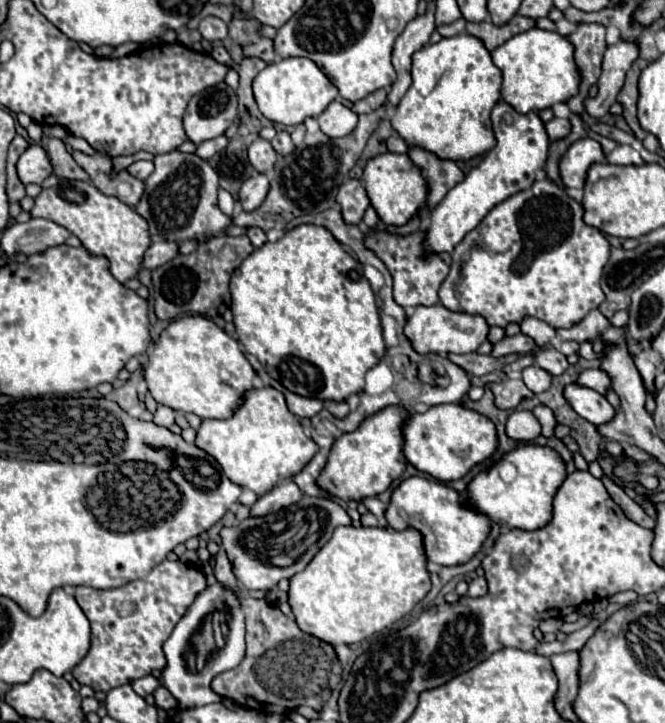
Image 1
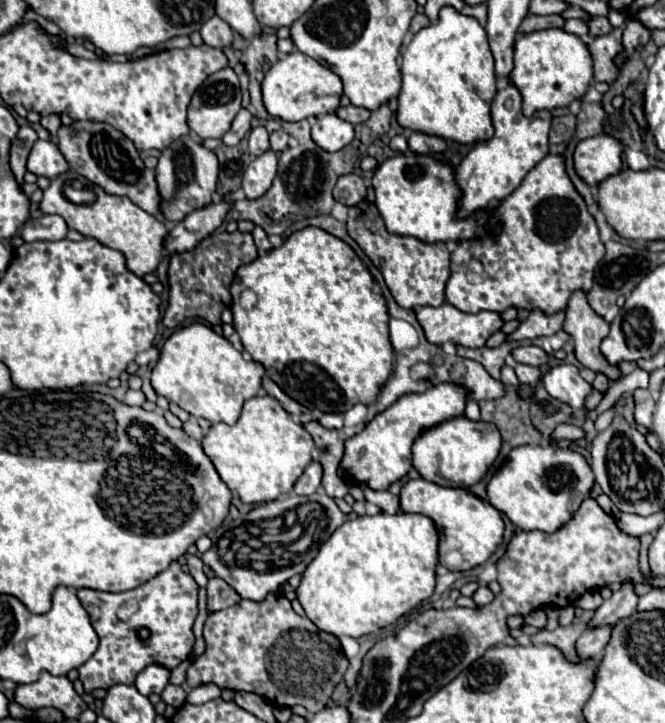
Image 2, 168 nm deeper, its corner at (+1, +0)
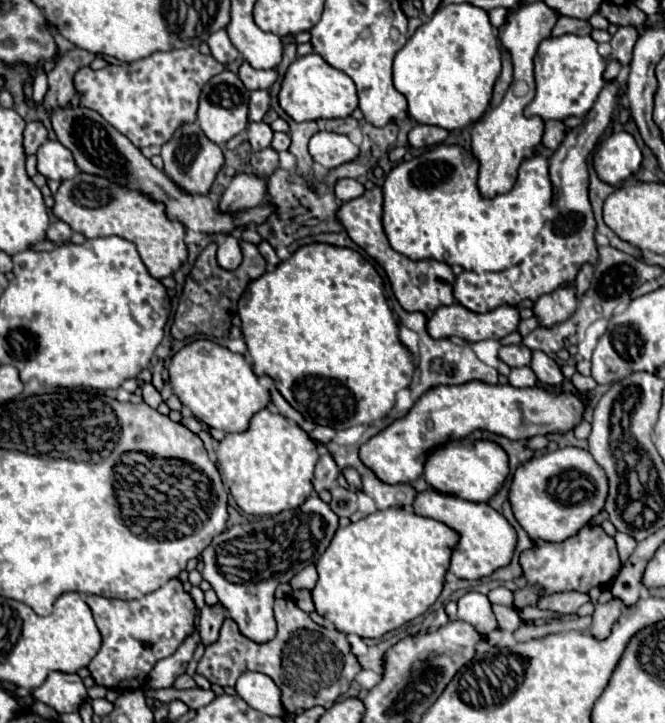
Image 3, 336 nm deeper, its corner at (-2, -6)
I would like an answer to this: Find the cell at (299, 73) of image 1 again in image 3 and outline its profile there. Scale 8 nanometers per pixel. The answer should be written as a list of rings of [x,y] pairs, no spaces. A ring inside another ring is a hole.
[[[312,52],[294,60],[284,76],[282,90],[278,94],[280,106],[296,122],[318,120],[318,118],[348,118],[358,108],[356,86],[350,76],[332,68],[320,54]]]

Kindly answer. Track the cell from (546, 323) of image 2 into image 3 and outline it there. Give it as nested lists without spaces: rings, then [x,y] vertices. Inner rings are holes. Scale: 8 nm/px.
[[[560,286],[550,294],[540,296],[534,304],[534,314],[538,316],[542,326],[552,326],[556,322],[564,322],[578,308],[578,296],[574,286]]]

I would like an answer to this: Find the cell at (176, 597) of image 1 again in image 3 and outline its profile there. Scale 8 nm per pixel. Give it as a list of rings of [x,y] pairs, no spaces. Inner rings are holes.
[[[176,578],[140,600],[110,600],[104,596],[86,596],[86,604],[92,608],[96,626],[102,634],[102,648],[88,664],[88,670],[96,684],[116,690],[144,688],[154,664],[176,652],[184,636],[192,632],[196,616],[190,594],[184,592],[182,584]]]

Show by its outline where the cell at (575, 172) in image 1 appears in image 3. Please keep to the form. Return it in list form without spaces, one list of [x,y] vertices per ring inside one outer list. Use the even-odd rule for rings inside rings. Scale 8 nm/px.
[[[628,132],[612,134],[602,142],[602,150],[594,154],[594,170],[600,180],[618,184],[640,170],[642,152]]]

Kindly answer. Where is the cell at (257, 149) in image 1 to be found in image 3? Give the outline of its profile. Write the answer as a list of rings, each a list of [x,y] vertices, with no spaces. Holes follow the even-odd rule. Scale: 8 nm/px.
[[[250,122],[246,134],[248,134],[248,142],[250,142],[252,150],[258,152],[258,150],[264,150],[270,146],[274,132],[266,122]]]

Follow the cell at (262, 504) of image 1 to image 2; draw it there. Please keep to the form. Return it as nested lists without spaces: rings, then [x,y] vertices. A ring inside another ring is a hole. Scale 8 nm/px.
[[[311,462],[305,472],[301,474],[301,478],[295,482],[293,492],[299,496],[309,496],[313,492],[317,492],[317,488],[321,486],[321,466],[317,462]]]

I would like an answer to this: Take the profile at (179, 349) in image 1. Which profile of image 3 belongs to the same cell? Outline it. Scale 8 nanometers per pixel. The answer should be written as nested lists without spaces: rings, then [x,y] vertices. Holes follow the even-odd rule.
[[[196,340],[186,344],[170,360],[168,372],[174,394],[196,418],[200,418],[210,428],[224,432],[244,432],[248,430],[250,418],[264,410],[270,402],[272,380],[268,376],[256,378],[252,366],[242,354],[234,354],[210,340]]]

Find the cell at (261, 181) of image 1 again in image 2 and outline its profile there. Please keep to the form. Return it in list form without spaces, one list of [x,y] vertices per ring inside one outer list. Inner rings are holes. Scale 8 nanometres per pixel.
[[[271,150],[253,158],[253,162],[243,174],[241,188],[245,192],[245,198],[247,200],[261,198],[261,194],[269,190],[275,174],[277,174],[277,156]]]

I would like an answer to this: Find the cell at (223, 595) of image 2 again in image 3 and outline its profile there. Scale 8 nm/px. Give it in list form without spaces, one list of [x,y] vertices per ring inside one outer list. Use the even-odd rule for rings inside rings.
[[[222,604],[202,608],[202,612],[200,612],[200,636],[202,636],[204,646],[210,646],[218,640],[224,618],[226,618],[226,610]]]

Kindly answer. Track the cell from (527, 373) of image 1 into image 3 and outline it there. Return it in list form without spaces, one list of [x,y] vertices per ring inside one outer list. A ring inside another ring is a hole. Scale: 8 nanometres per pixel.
[[[530,366],[512,368],[510,374],[508,374],[508,382],[510,382],[510,386],[516,386],[516,388],[528,388],[528,386],[536,386],[538,384],[536,374],[532,372]]]

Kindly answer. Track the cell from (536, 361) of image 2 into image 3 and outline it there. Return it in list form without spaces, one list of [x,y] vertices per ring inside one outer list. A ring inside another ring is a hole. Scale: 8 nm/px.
[[[500,346],[498,358],[506,362],[510,368],[514,366],[528,366],[530,364],[530,348],[526,346]]]

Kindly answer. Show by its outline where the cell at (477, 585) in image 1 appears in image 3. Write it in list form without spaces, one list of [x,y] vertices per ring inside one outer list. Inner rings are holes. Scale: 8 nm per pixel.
[[[494,606],[494,614],[496,614],[496,620],[498,620],[498,628],[502,630],[508,630],[508,632],[514,632],[516,628],[520,628],[520,616],[512,610],[512,608],[506,608],[506,606]]]

